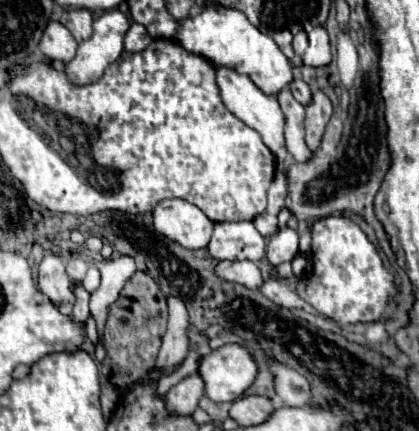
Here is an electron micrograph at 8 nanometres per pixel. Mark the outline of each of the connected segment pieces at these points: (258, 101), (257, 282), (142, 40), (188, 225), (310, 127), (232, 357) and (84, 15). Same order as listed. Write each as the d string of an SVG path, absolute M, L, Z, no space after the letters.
M214 66L214 70L216 70L216 84L220 88L220 96L222 96L224 106L234 116L238 116L242 122L246 122L250 128L254 128L262 134L264 144L272 150L272 154L276 156L278 168L282 170L284 162L288 158L288 152L286 152L286 142L284 142L284 114L282 114L276 98L266 96L262 90L258 90L256 84L246 74L238 74L236 70L226 68L226 66Z
M222 260L216 266L216 274L220 278L224 278L224 280L244 284L246 288L260 288L264 284L260 268L254 262L250 262L250 260L242 260L242 262L238 262L238 260L236 262Z
M132 24L126 38L124 38L126 50L130 50L130 52L140 52L150 42L152 42L152 36L148 36L148 30L144 28L144 24Z
M170 198L156 204L154 228L176 240L180 246L198 250L208 246L214 222L194 204L180 198Z
M314 92L312 104L306 106L306 144L310 150L318 150L324 128L332 116L332 104L324 92Z
M224 344L204 356L198 368L206 382L206 396L214 402L238 400L256 380L258 364L240 344Z
M78 8L78 10L64 10L60 16L60 22L72 32L72 36L78 42L84 42L92 36L92 14L90 10Z

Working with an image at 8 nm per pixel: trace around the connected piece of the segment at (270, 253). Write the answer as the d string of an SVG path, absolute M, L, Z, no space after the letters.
M290 226L278 228L276 234L270 236L266 258L276 266L282 262L290 262L298 254L298 232Z

